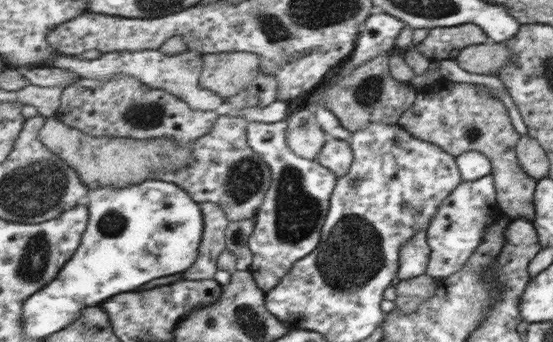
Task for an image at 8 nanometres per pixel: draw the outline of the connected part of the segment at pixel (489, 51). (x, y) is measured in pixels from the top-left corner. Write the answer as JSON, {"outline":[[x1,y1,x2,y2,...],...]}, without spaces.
{"outline":[[485,42,464,47,455,59,461,69,477,75,496,75,498,69,509,63,511,52,504,42]]}

